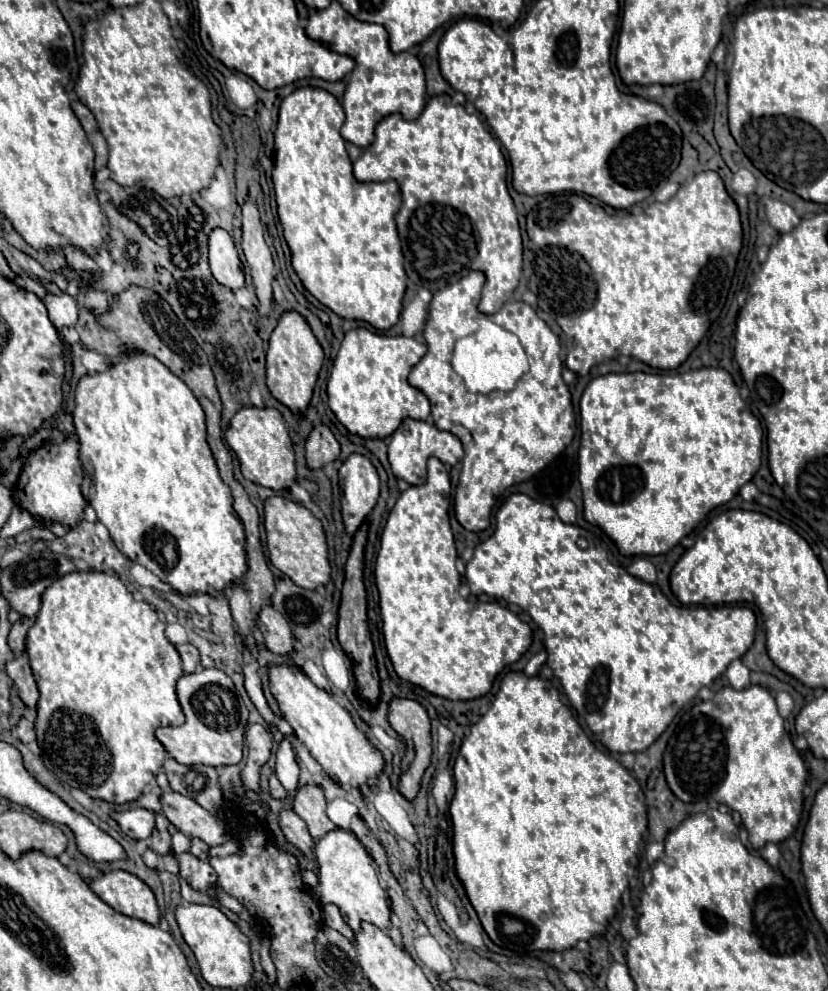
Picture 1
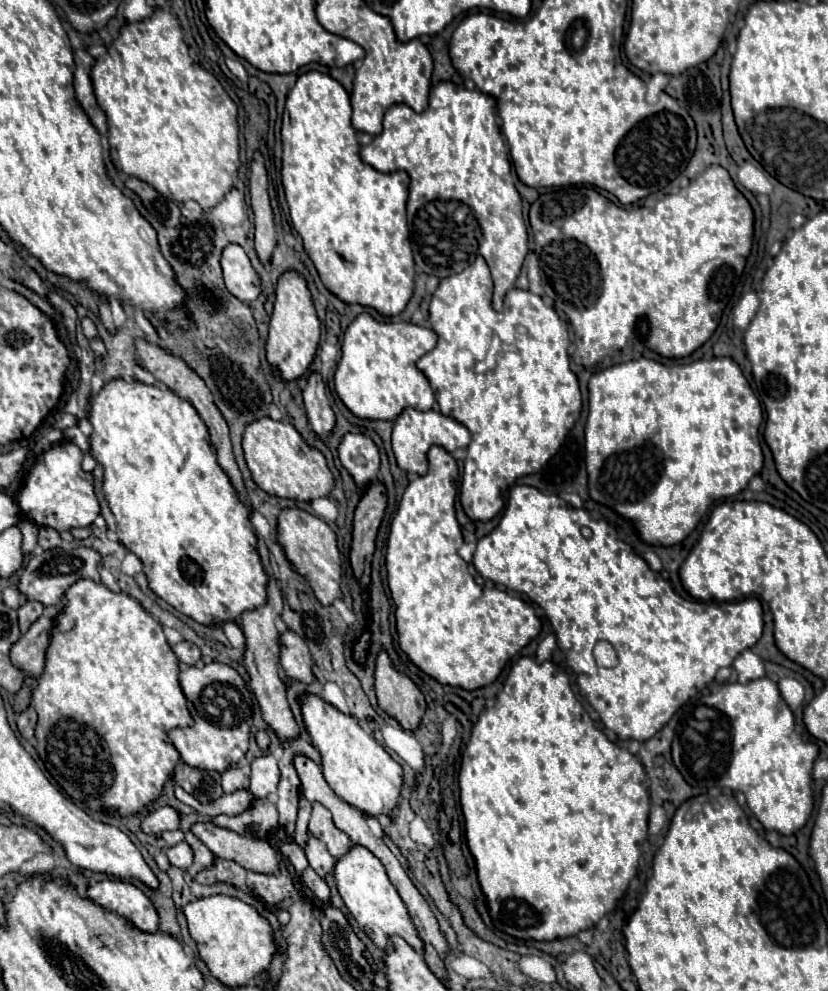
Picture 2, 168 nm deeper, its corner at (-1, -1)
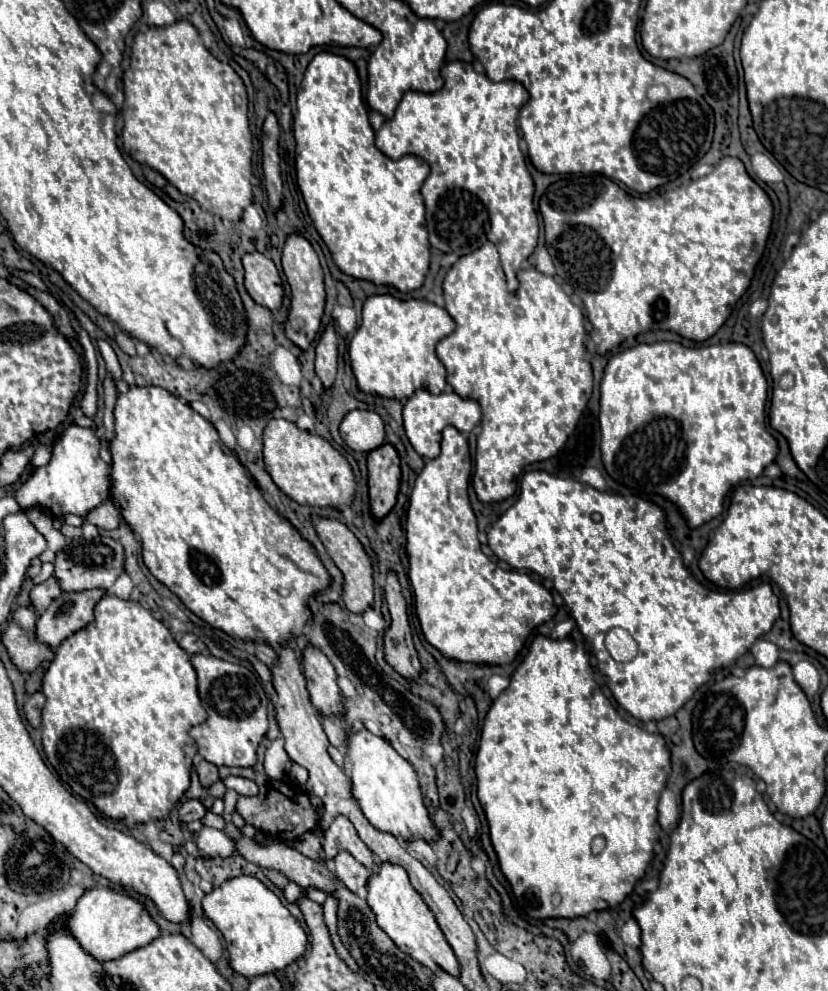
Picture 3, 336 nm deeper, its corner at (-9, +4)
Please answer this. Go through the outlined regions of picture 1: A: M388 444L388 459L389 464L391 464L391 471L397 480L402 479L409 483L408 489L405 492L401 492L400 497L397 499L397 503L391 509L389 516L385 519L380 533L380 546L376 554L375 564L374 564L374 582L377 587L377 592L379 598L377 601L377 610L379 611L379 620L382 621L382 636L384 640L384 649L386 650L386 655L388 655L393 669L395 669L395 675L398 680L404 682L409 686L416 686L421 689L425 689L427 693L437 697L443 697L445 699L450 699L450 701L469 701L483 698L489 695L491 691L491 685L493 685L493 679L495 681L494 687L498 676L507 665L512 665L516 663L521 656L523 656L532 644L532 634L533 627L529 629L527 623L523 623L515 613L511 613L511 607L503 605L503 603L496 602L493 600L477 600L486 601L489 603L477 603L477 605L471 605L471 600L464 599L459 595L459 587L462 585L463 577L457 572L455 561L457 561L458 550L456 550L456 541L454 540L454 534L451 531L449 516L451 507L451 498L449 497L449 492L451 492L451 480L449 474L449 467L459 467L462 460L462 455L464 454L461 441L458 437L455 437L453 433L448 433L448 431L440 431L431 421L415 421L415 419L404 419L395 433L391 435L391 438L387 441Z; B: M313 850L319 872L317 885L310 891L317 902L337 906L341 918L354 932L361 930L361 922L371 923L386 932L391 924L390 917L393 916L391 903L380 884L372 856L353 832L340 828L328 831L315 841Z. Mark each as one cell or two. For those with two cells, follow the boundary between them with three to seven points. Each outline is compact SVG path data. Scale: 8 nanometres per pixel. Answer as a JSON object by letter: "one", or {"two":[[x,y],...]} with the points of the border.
{"A":{"two":[[448,467],[435,456],[431,456],[426,463],[424,482],[419,485],[410,486]]},"B":"one"}

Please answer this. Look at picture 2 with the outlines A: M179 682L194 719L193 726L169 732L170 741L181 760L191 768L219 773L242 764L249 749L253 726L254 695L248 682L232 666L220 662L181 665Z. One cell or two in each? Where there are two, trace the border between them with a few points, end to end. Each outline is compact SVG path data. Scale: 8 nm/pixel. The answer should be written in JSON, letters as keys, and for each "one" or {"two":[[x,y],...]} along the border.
{"A":"one"}

